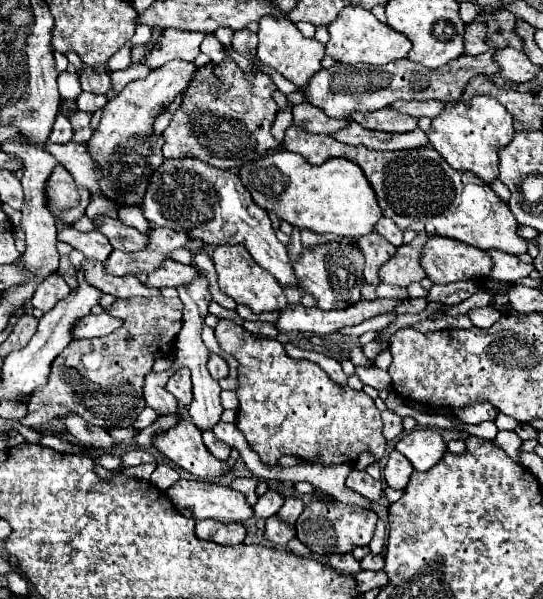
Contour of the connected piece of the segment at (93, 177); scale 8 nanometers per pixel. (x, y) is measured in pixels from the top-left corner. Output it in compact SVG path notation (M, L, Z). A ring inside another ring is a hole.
M47 140L45 150L61 164L65 166L77 184L87 186L91 190L91 194L99 196L99 178L101 172L93 166L93 160L87 152L87 148L83 144L75 144L75 142L67 142L67 144L53 144Z

